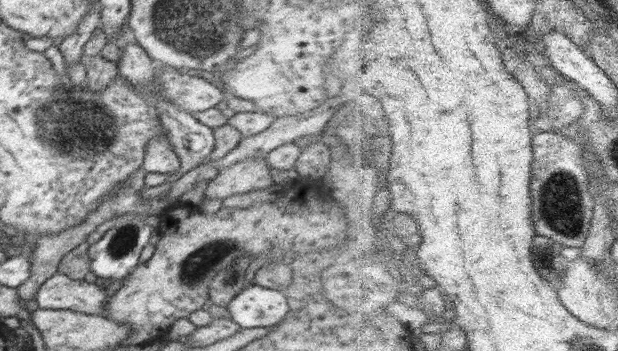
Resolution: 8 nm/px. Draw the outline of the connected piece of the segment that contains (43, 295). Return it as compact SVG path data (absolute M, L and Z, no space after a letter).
M53 273L37 290L33 303L39 309L69 309L89 315L104 316L110 296L99 285L73 280L62 273Z

